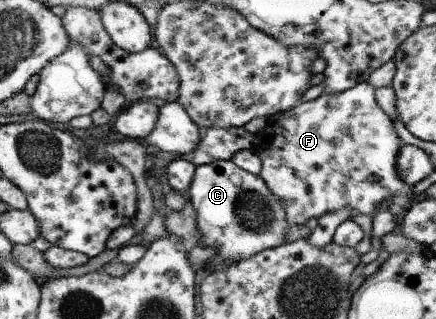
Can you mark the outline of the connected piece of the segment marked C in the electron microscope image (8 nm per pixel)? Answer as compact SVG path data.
M214 161L205 165L200 165L196 167L195 175L193 181L190 183L188 190L186 192L186 197L193 204L194 210L196 211L197 218L196 224L201 234L199 238L198 246L209 246L214 247L216 250L215 255L209 260L209 268L203 266L204 269L208 269L212 272L219 271L220 269L227 269L231 265L235 265L237 262L245 261L250 257L256 256L260 251L266 249L273 249L283 245L284 243L288 243L286 241L286 232L289 230L290 224L287 219L287 212L283 209L283 202L267 187L267 184L264 182L264 179L260 175L255 175L242 168L238 168L235 162L230 161Z

